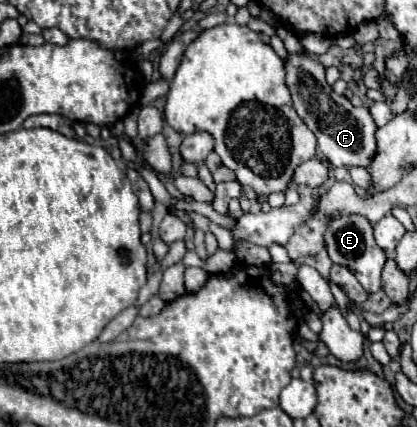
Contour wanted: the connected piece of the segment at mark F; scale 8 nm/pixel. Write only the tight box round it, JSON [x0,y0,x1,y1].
[285,53,375,167]

